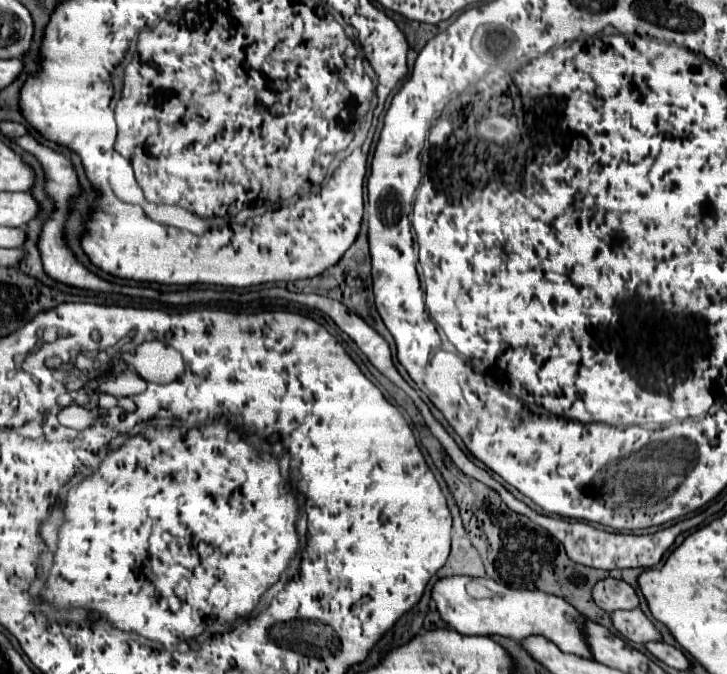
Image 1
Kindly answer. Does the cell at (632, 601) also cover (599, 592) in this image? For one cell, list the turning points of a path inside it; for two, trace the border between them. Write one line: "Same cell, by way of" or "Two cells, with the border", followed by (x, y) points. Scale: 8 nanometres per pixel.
Same cell, by way of (614, 597)

